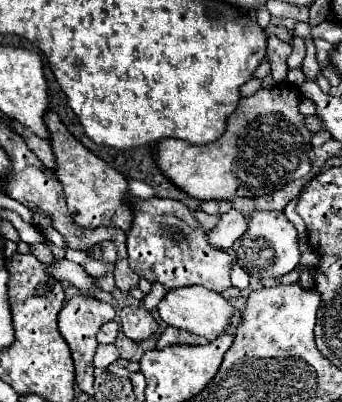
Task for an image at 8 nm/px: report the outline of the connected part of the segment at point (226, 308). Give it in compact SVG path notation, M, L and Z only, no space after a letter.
M178 287L168 291L162 297L162 301L158 303L158 313L166 325L176 329L188 329L190 333L198 333L208 341L212 341L226 331L226 325L230 323L234 307L216 291L210 291L204 287Z

